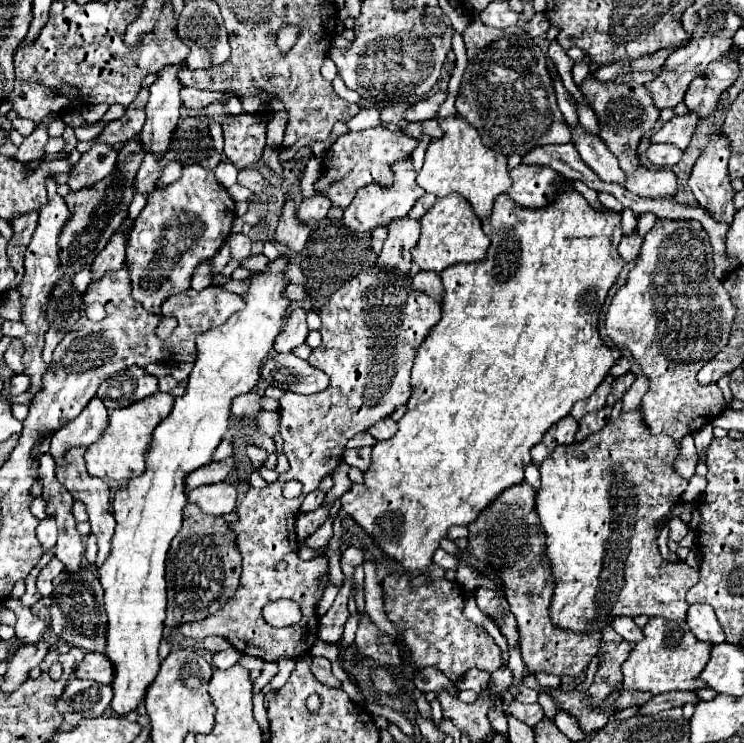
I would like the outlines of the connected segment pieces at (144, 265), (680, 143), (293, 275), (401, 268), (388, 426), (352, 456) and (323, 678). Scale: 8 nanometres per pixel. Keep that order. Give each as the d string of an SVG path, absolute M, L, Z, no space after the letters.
M188 165L182 169L182 177L176 183L156 187L134 221L126 249L134 299L148 311L158 313L158 305L162 305L168 295L186 291L194 267L202 259L212 259L226 243L234 217L236 203L226 187L216 181L212 169Z
M694 113L674 117L672 121L664 123L662 129L658 129L652 135L650 143L670 143L670 145L676 145L678 149L684 151L690 143L694 129L696 129L696 123L698 123L698 115L694 115Z
M290 262L284 271L284 276L289 279L291 283L304 286L306 278L298 264Z
M398 219L398 223L390 223L388 239L384 241L384 249L378 255L374 269L396 269L400 275L410 275L410 249L416 247L420 235L420 223L412 219Z
M386 417L386 419L382 419L380 423L372 425L372 427L368 429L368 433L370 433L370 435L376 435L378 441L388 439L388 437L392 437L392 435L396 433L396 421L392 421L390 417Z
M368 446L348 449L348 451L344 451L344 461L348 465L354 465L354 467L366 471L366 467L371 463L371 451L372 448Z
M312 657L310 669L312 669L314 677L316 677L320 683L324 683L324 685L328 685L328 687L336 687L336 689L342 687L342 683L332 675L332 671L330 671L330 661L328 661L326 657Z

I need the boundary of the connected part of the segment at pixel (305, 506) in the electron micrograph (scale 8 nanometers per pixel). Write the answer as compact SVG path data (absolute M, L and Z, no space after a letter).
M320 489L312 491L310 495L306 495L306 499L304 499L304 503L302 503L300 511L302 511L302 513L310 513L310 511L318 509L318 507L322 505L322 499L324 499L324 493L322 493Z

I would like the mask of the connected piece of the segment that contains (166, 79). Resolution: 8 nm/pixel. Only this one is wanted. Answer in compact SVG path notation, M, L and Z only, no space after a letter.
M186 63L166 65L158 73L158 81L148 87L150 99L146 103L146 123L140 133L142 145L146 151L154 151L154 155L162 155L170 145L174 127L180 119L180 89L182 83L178 73L186 67Z

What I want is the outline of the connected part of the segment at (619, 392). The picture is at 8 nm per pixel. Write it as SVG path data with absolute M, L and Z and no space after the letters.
M626 373L626 375L622 375L620 379L616 379L616 381L612 383L612 391L610 391L606 403L608 403L608 405L614 405L616 401L620 401L622 395L624 395L624 393L630 389L630 385L634 383L634 379L636 379L636 375L632 375L632 373Z

